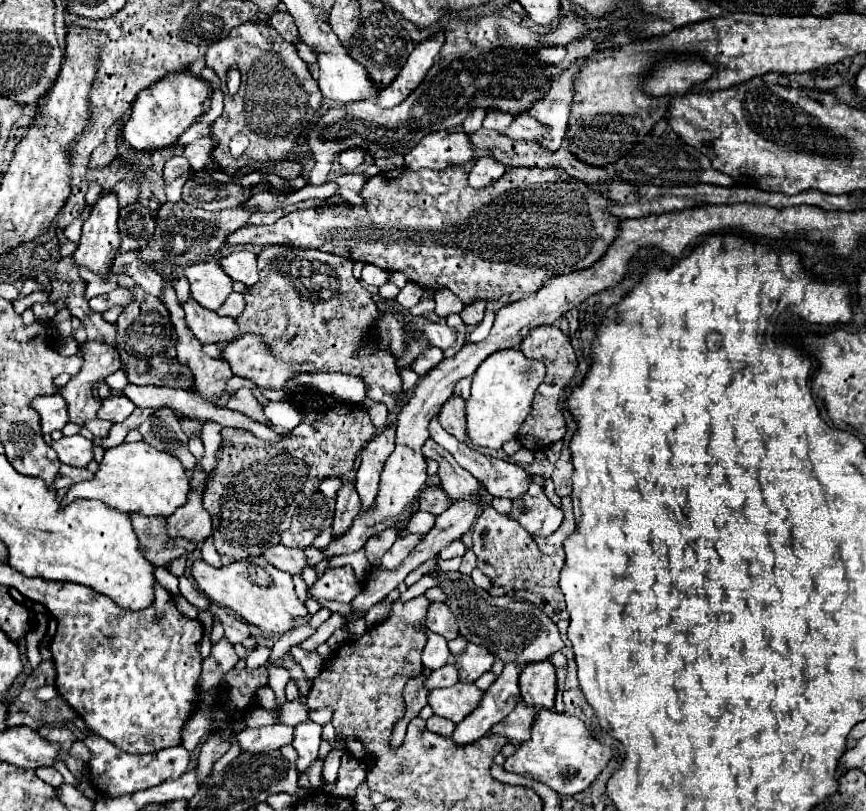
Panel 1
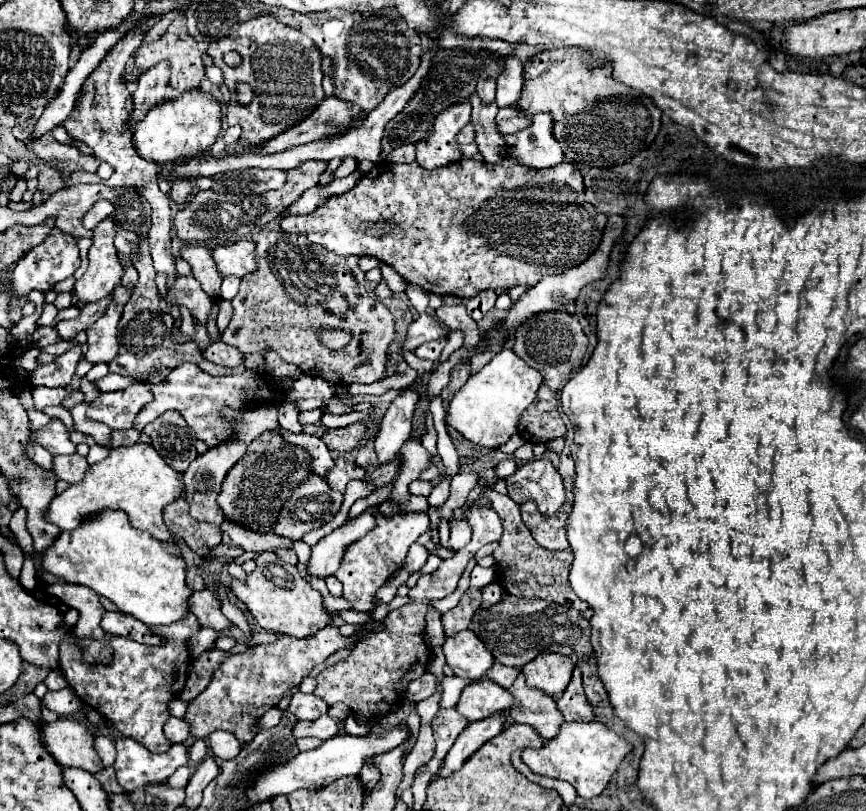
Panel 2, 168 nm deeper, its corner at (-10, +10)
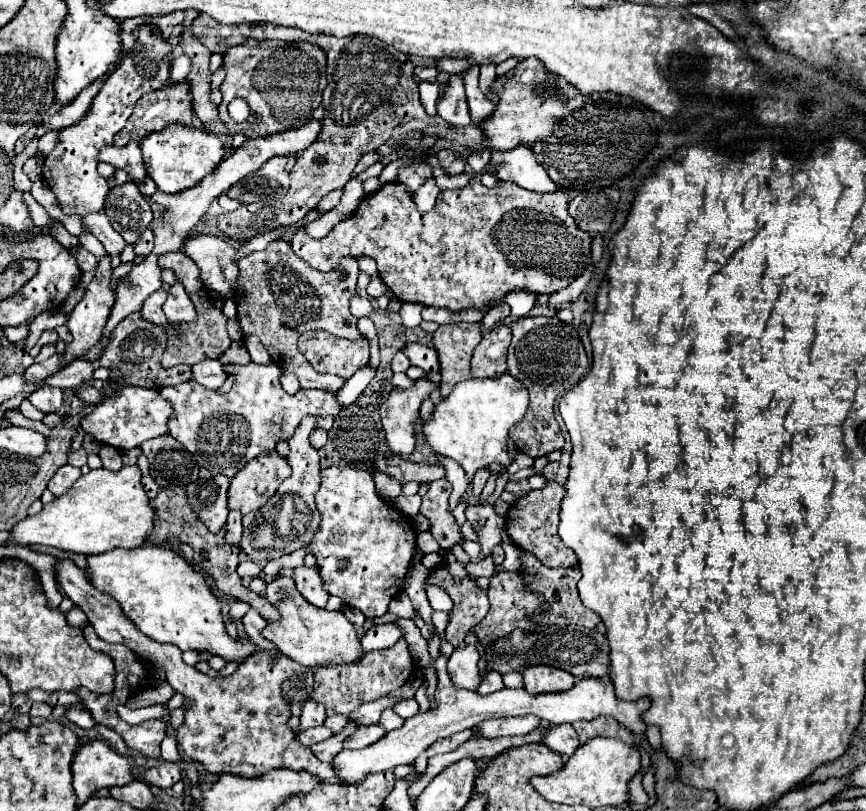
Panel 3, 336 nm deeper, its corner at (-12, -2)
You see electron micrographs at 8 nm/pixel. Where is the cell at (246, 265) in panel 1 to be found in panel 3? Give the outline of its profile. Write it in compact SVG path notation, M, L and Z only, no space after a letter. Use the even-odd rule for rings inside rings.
M196 234L184 242L182 252L196 262L200 268L200 280L206 288L220 292L226 298L234 294L238 264L234 262L234 248L226 240Z

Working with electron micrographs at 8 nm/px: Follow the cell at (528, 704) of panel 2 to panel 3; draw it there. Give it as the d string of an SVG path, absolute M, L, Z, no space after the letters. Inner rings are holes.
M560 724L560 726L554 726L552 730L548 730L548 734L544 736L544 744L550 750L570 758L572 752L576 752L576 748L580 746L580 740L576 736L576 730L570 724Z

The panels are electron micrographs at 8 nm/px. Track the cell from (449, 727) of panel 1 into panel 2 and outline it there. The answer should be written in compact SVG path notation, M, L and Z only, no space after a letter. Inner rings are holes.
M440 708L432 720L432 730L434 730L434 738L436 738L436 752L428 764L420 766L420 770L430 772L434 776L442 764L442 758L446 756L446 752L450 750L450 746L454 744L454 740L458 738L458 734L466 726L468 726L468 720L464 716L460 716L454 708Z

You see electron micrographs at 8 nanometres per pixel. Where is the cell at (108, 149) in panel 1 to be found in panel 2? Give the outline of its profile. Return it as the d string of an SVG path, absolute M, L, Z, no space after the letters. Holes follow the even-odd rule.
M166 62L156 64L150 72L142 74L138 78L138 86L132 96L134 106L128 116L128 126L134 126L136 122L144 120L144 116L150 112L150 108L154 108L158 102L164 100L168 78L170 78L170 68Z

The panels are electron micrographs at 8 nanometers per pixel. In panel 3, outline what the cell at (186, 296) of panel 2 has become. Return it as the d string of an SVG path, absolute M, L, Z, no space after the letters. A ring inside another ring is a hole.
M180 282L172 284L168 292L168 300L164 302L164 314L168 322L188 322L196 318L196 310L188 298L188 292Z

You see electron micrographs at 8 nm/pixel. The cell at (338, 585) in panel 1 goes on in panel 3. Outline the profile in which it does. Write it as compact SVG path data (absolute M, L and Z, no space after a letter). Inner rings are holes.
M330 466L324 468L320 476L322 476L322 484L320 490L316 492L316 508L322 516L322 522L306 550L316 556L316 566L320 568L324 590L330 596L342 598L346 606L358 608L366 618L382 616L388 612L390 600L404 588L404 578L414 558L412 524L394 506L380 500L370 470L350 468L350 466L344 468Z

